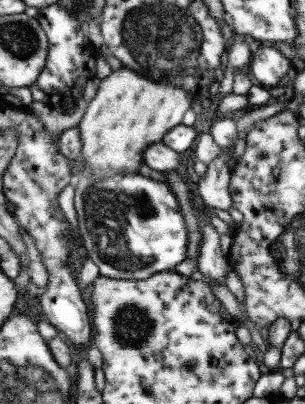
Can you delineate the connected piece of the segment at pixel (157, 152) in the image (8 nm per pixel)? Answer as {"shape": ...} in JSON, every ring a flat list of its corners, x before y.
{"shape":[[161,142,156,145,148,145,141,153,143,163,147,163,150,169,159,172,174,171,188,173,189,155,172,151]]}

